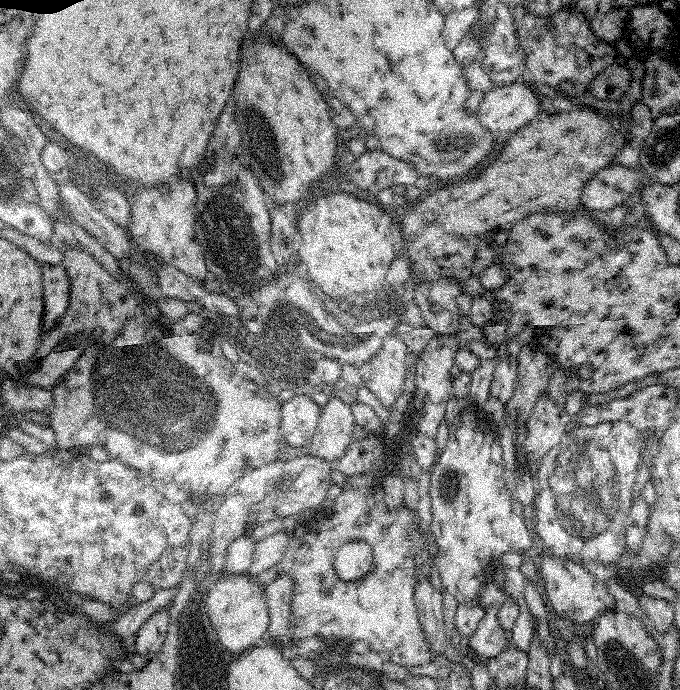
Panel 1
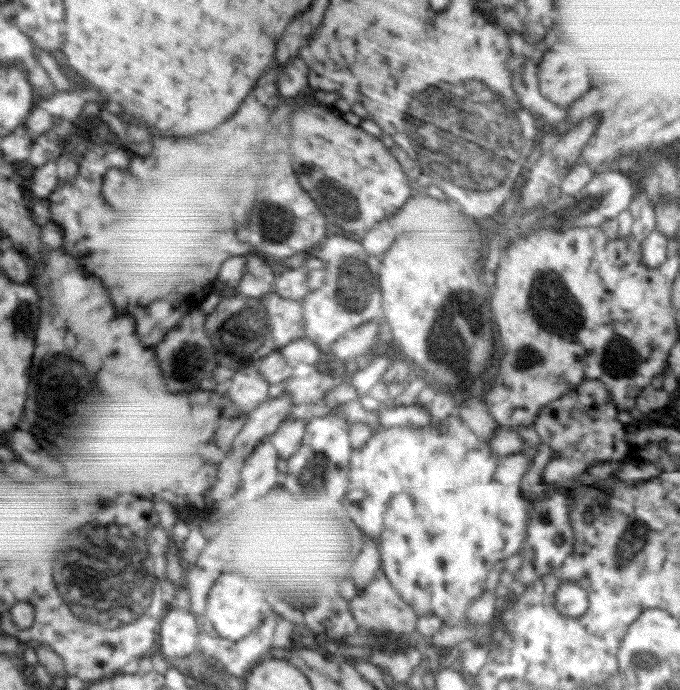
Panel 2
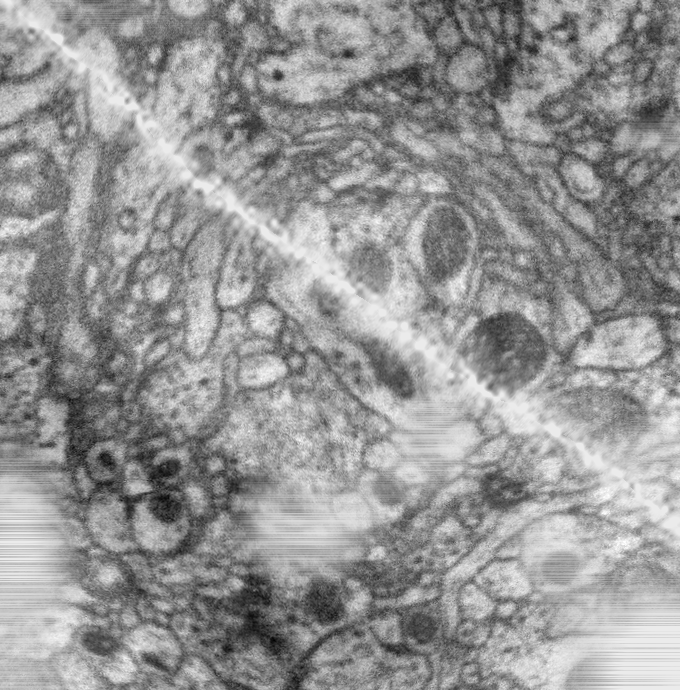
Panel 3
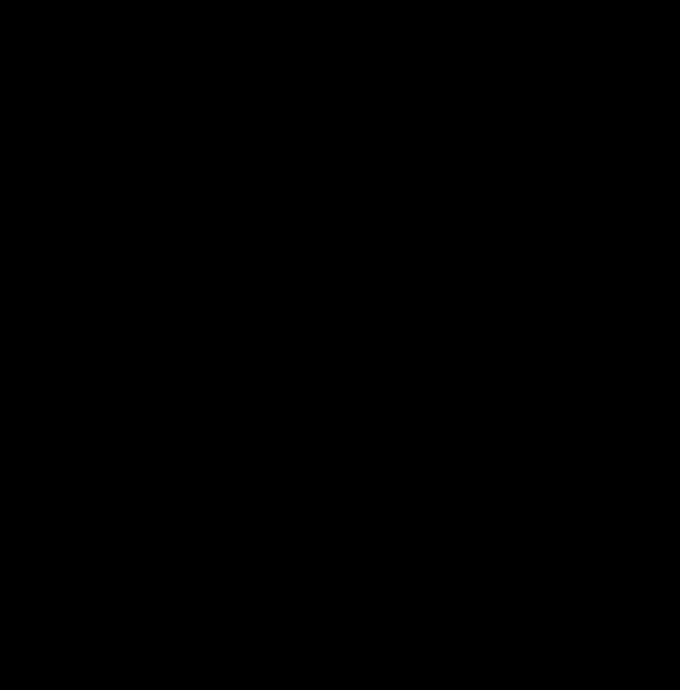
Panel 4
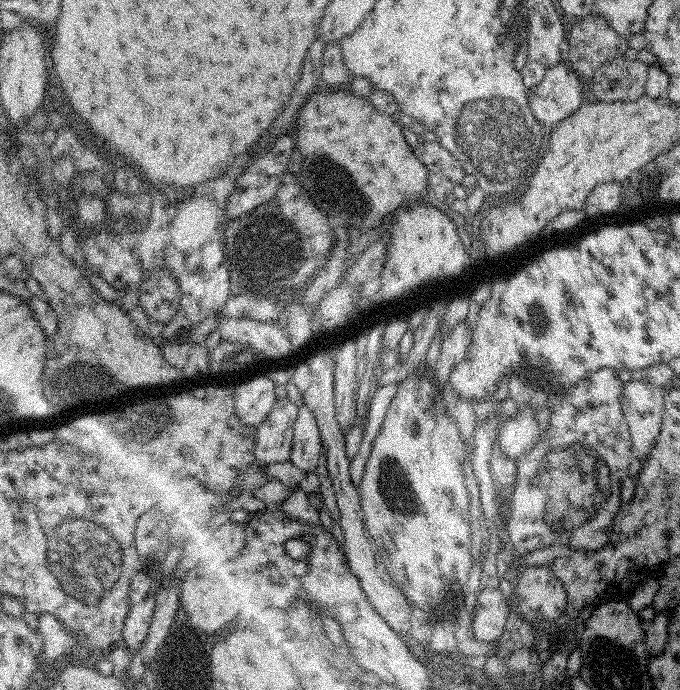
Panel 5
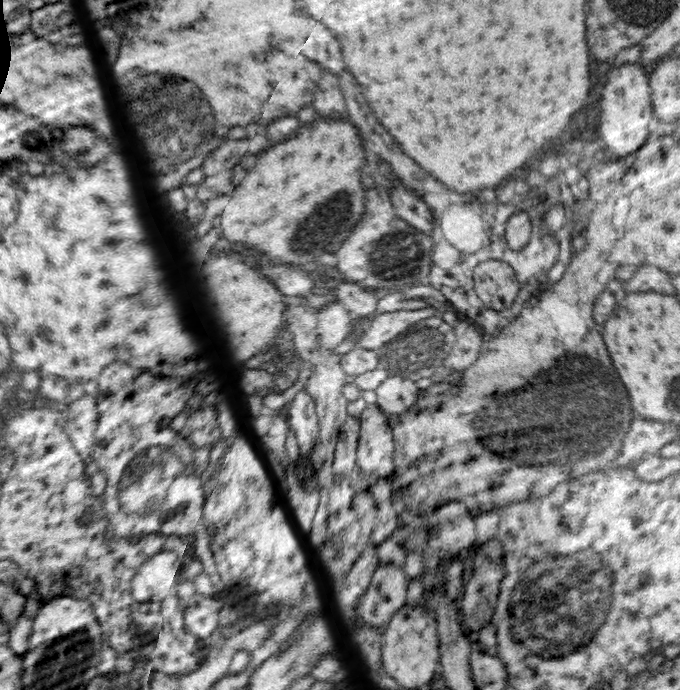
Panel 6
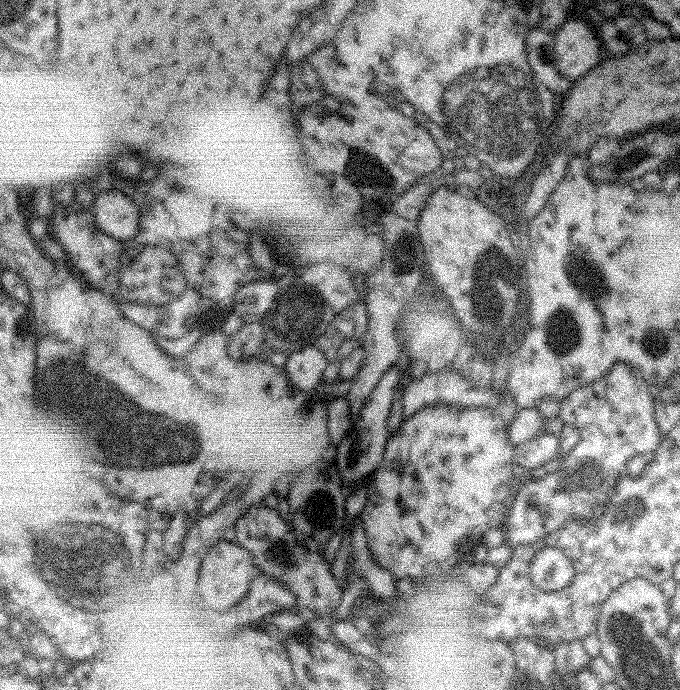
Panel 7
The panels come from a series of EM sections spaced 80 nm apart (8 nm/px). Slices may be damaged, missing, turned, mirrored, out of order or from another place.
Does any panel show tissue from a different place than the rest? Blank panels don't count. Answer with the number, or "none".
3

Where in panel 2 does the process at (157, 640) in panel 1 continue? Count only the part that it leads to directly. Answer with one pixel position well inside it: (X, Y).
(180, 631)

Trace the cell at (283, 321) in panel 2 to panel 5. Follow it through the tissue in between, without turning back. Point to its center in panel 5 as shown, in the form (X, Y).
(275, 342)

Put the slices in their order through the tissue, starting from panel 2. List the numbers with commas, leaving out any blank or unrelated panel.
2, 7, 6, 5, 1

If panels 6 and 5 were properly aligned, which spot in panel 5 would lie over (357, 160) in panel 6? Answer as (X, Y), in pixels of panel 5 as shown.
(310, 140)

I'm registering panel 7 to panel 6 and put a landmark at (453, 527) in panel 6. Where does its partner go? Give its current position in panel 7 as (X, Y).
(211, 483)

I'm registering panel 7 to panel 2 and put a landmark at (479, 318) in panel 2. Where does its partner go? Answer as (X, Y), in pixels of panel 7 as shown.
(517, 282)

